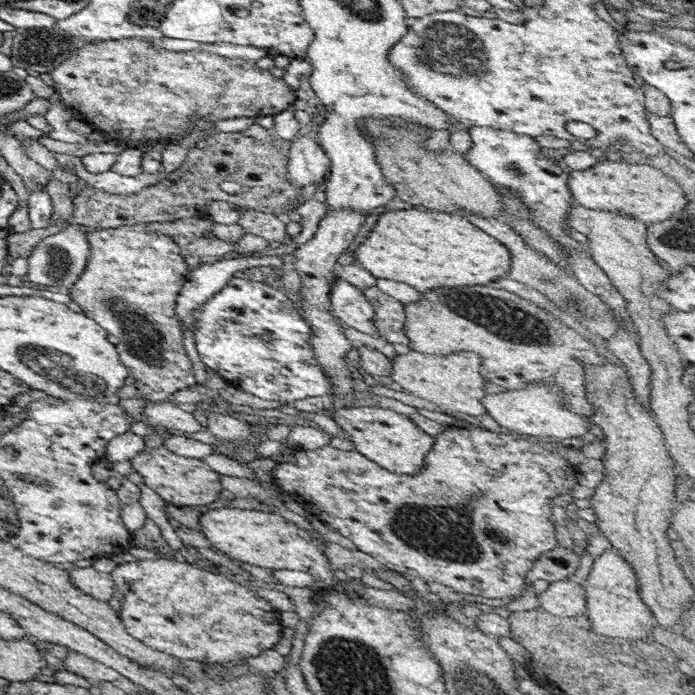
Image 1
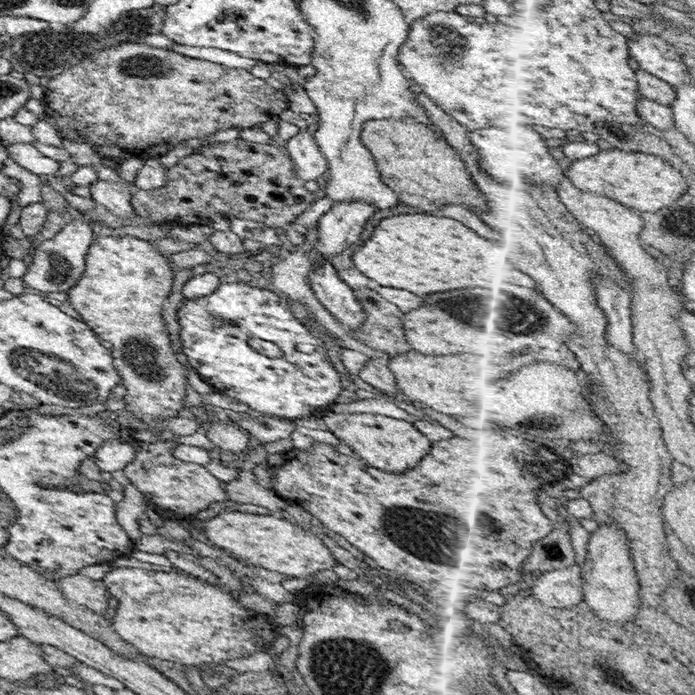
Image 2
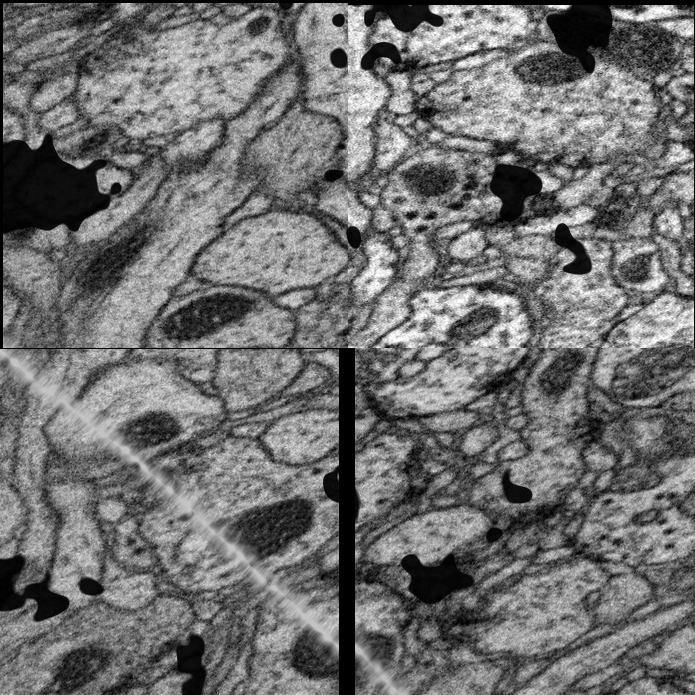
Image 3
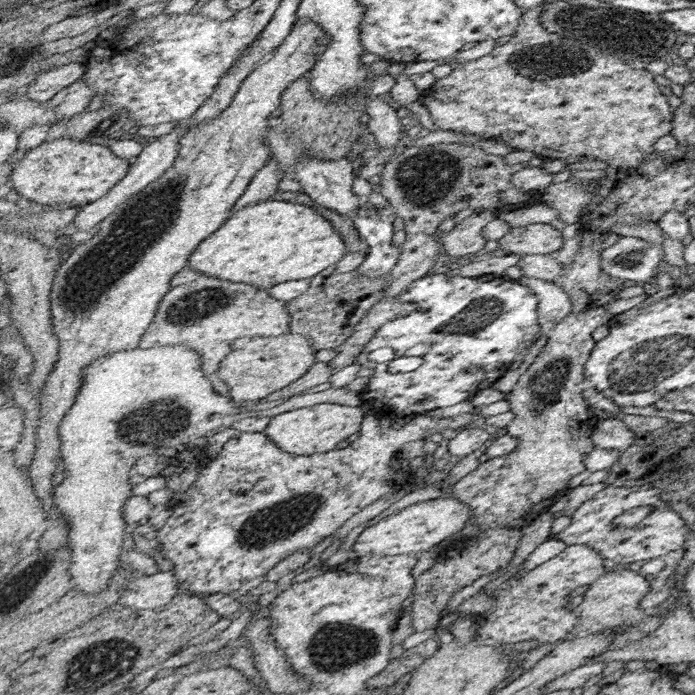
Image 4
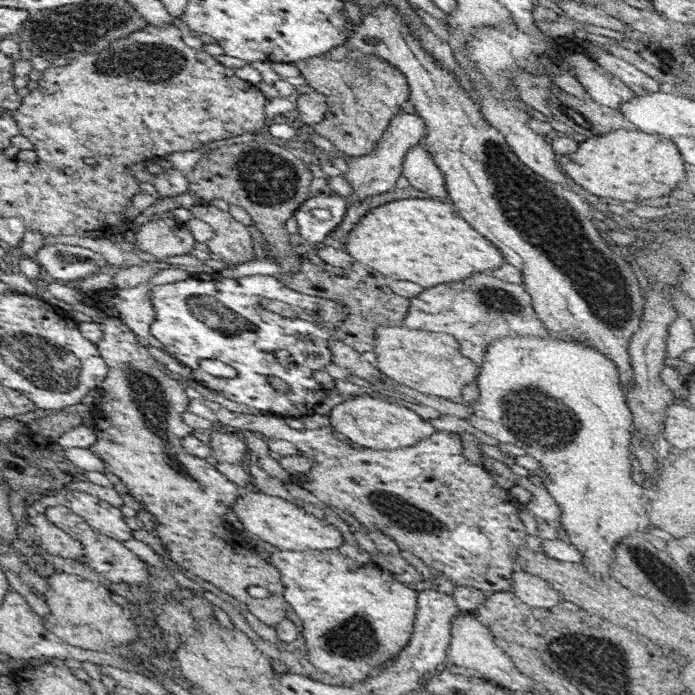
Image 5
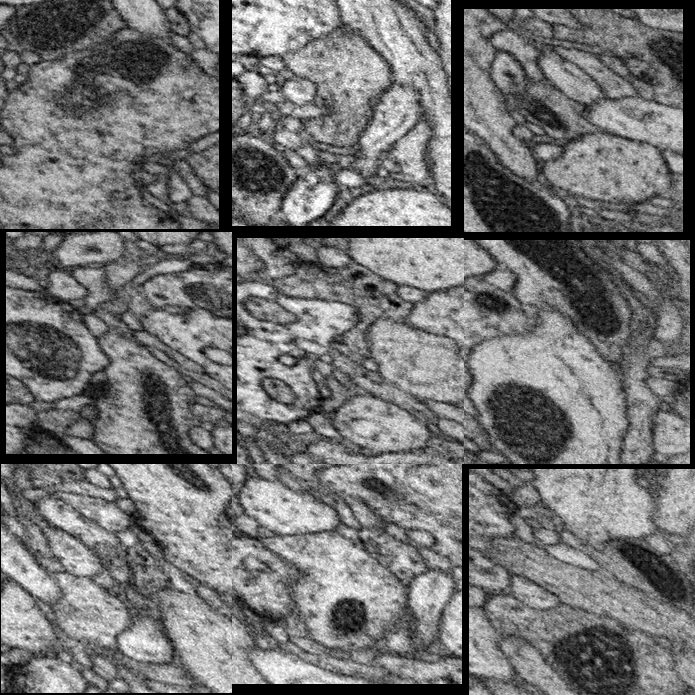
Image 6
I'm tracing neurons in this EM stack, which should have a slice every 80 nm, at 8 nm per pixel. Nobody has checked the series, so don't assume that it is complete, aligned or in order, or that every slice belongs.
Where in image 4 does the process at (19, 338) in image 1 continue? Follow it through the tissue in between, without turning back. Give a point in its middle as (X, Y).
(667, 343)

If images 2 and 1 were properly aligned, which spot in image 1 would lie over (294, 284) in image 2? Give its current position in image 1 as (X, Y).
(295, 278)

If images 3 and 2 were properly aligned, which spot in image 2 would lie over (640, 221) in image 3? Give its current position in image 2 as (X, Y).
(55, 219)

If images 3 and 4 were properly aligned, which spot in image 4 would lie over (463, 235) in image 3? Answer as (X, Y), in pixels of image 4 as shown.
(461, 227)

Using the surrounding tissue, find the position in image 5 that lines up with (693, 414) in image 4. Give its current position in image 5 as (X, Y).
(1, 414)

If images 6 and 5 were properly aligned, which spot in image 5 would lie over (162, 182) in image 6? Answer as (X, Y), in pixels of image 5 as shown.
(175, 185)

